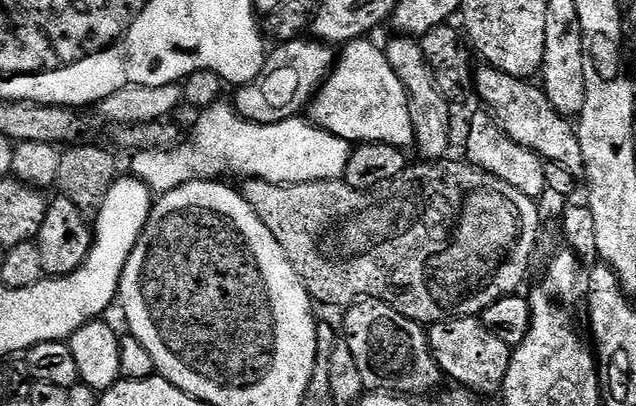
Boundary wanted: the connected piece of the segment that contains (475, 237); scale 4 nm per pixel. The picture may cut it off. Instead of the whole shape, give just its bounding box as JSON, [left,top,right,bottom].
[239,159,538,326]

